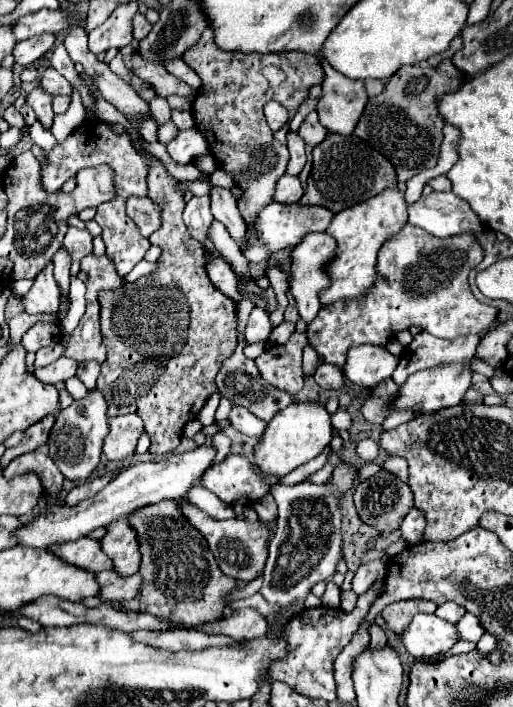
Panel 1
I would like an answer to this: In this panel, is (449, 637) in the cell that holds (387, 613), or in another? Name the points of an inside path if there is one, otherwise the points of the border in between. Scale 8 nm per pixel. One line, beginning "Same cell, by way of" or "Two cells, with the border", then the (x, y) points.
Two cells, with the border (399, 635), (402, 632), (404, 632), (404, 630), (408, 627), (408, 624), (410, 624), (412, 618), (414, 618), (416, 614), (434, 613)

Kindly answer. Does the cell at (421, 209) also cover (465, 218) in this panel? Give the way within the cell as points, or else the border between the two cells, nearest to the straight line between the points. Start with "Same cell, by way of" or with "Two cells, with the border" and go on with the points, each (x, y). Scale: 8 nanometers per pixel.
Same cell, by way of (449, 219)

